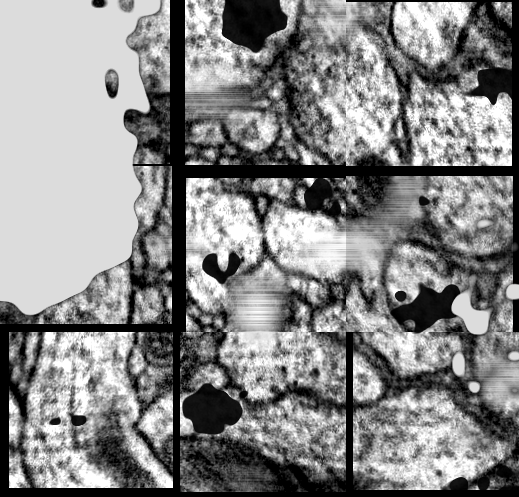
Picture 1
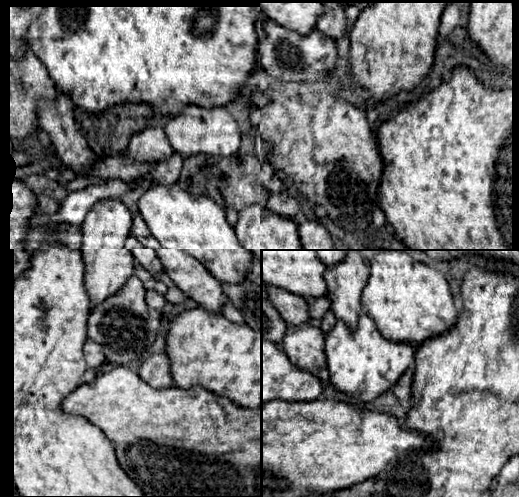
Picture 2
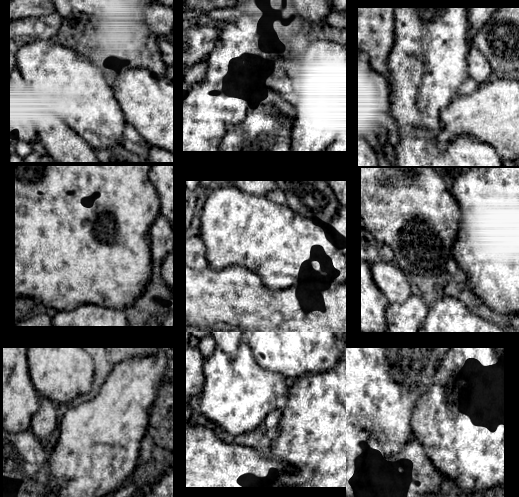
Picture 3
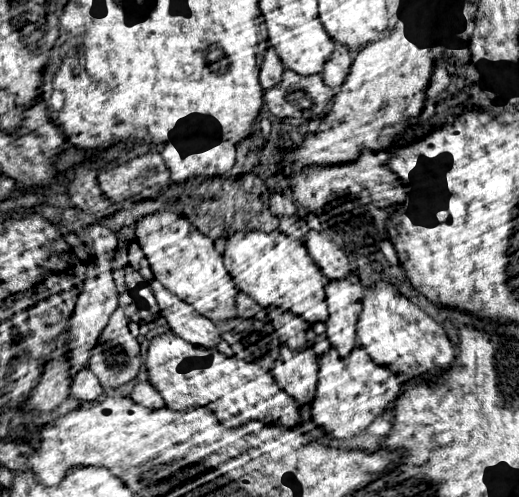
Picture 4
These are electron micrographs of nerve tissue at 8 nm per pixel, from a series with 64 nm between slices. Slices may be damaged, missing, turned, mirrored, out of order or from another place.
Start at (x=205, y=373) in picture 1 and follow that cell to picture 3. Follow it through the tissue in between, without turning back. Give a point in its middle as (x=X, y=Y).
(x=193, y=252)

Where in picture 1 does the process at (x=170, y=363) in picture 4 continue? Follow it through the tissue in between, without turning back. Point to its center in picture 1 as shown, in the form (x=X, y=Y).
(x=263, y=356)

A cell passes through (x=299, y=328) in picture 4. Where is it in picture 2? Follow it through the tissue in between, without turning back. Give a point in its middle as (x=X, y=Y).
(x=294, y=309)

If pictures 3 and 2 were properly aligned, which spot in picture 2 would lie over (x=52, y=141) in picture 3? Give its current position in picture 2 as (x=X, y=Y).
(x=187, y=282)

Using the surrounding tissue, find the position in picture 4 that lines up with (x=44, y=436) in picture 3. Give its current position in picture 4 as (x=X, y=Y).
(x=335, y=72)

